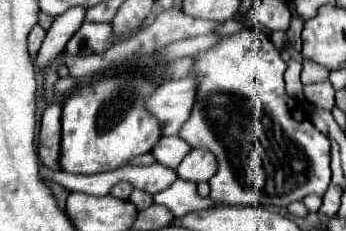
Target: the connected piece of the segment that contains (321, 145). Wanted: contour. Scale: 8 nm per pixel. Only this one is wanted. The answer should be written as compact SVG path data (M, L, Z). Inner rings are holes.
M244 28L236 34L224 36L212 48L194 56L190 76L196 80L196 102L192 114L178 132L184 142L210 150L218 160L218 172L210 180L210 198L238 206L238 204L260 204L260 206L286 206L302 200L308 194L326 194L330 184L330 140L306 118L306 112L296 102L290 104L290 96L284 90L286 62L280 50L270 38L252 28ZM262 154L268 156L268 172L262 164Z

